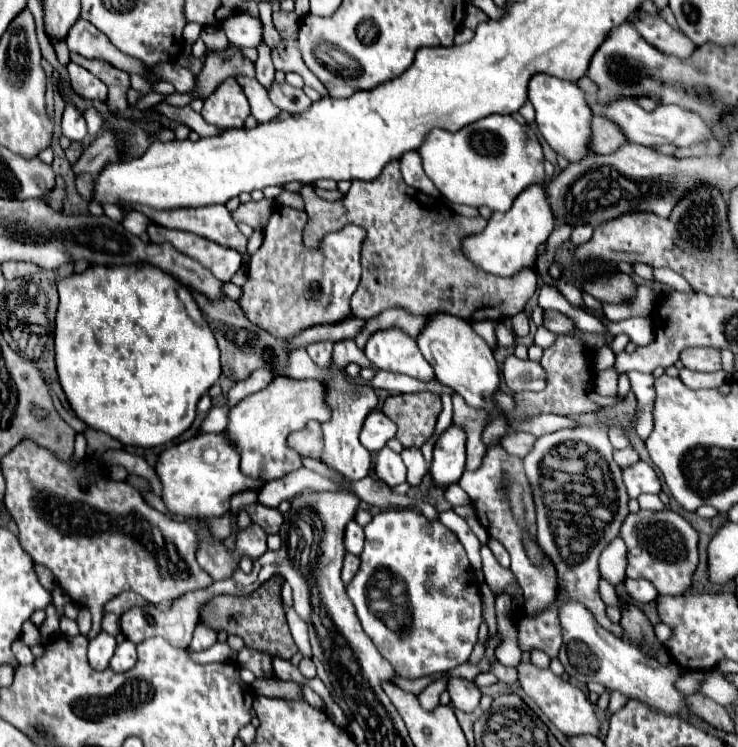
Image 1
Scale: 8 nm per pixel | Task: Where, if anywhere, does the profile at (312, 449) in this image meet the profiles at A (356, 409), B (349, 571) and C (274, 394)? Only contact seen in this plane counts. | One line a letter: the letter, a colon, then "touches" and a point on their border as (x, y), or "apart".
A: touches (323, 440)
B: apart
C: touches (295, 431)

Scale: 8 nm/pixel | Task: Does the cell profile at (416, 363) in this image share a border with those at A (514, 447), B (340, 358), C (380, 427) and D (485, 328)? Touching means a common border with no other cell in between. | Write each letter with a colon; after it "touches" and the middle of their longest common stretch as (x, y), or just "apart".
A: apart
B: touches (367, 358)
C: apart
D: apart

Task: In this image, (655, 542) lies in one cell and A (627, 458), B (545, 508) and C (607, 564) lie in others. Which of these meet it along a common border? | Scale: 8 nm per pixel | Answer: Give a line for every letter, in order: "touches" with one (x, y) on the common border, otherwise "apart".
A: apart
B: touches (621, 523)
C: touches (625, 555)

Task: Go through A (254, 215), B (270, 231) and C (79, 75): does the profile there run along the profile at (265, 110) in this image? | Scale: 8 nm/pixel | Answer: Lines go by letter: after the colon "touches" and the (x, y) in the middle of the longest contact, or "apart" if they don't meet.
A: apart
B: apart
C: apart

